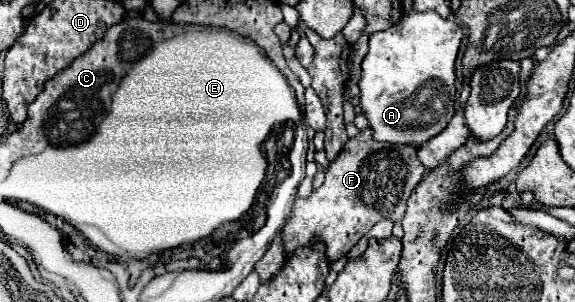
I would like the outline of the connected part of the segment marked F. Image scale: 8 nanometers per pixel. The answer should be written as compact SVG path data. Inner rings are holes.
M371 130L359 132L351 138L339 156L325 172L321 188L313 190L309 198L297 198L293 204L293 218L285 224L281 238L285 254L309 246L313 238L325 244L327 262L335 262L349 248L353 248L379 220L399 222L405 216L405 206L419 184L425 166L417 158L417 148L373 142Z

